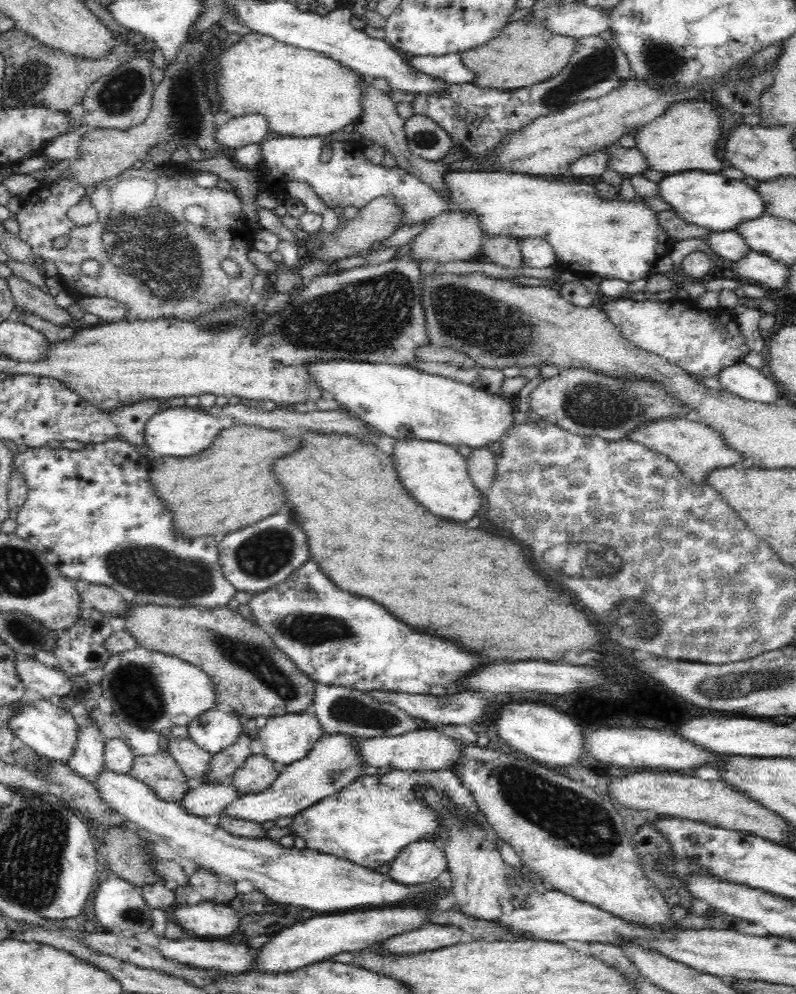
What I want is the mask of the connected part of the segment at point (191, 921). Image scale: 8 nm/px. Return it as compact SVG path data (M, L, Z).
M204 900L197 904L182 904L171 913L174 922L187 933L192 932L194 938L222 938L232 934L238 928L238 918L232 904L218 903L215 900Z

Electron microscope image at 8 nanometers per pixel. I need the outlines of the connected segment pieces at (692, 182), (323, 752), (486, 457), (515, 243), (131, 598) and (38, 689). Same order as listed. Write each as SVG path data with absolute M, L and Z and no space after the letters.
M685 171L666 175L656 184L656 197L668 203L669 210L684 222L709 231L732 231L744 220L753 220L765 213L762 196L754 187L742 183L742 180L726 180L720 173Z
M342 733L324 734L318 739L308 756L291 765L285 765L284 770L276 776L276 780L266 790L258 794L241 795L230 802L218 815L261 823L299 814L302 810L314 806L318 800L336 794L338 790L352 783L352 780L360 777L360 772L365 766L358 757L357 742L354 736L342 735Z
M470 448L470 454L464 459L466 459L466 471L472 479L472 484L482 494L486 494L496 472L493 452L488 448Z
M485 238L481 252L501 268L515 271L523 266L519 241L514 238Z
M110 439L105 443L88 443L83 444L82 449L70 450L63 447L50 449L46 446L40 448L28 448L25 452L16 452L13 457L13 468L25 479L29 487L27 501L19 510L17 515L17 527L15 535L18 538L30 543L37 551L40 551L48 563L56 567L62 576L67 577L70 581L84 581L87 584L104 585L112 588L128 604L156 604L160 607L202 607L208 609L218 609L227 605L233 598L235 589L221 572L220 563L218 562L218 539L211 536L190 537L178 536L173 530L172 511L166 508L154 489L150 487L148 481L148 470L150 463L138 445L130 444L124 440Z
M31 658L14 660L14 667L24 688L30 692L34 690L40 698L60 697L70 692L70 676L58 668L48 667Z

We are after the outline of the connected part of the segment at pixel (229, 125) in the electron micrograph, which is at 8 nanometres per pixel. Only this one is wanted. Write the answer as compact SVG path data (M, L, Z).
M258 114L233 117L220 128L214 130L218 146L229 150L242 148L247 144L260 144L268 131L266 118Z

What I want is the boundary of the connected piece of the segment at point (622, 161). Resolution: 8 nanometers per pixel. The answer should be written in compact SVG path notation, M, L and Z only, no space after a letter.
M614 142L612 145L608 145L600 150L609 156L607 163L608 171L615 171L622 175L622 177L623 175L631 177L636 174L641 174L649 168L645 157L636 147L625 148L617 144L617 142Z

